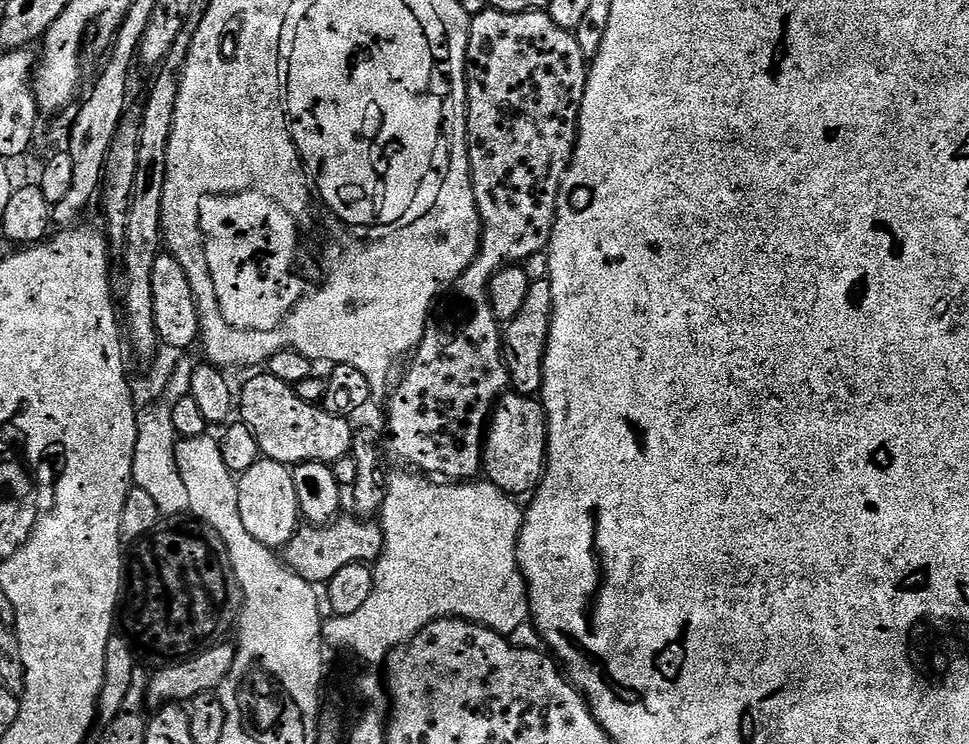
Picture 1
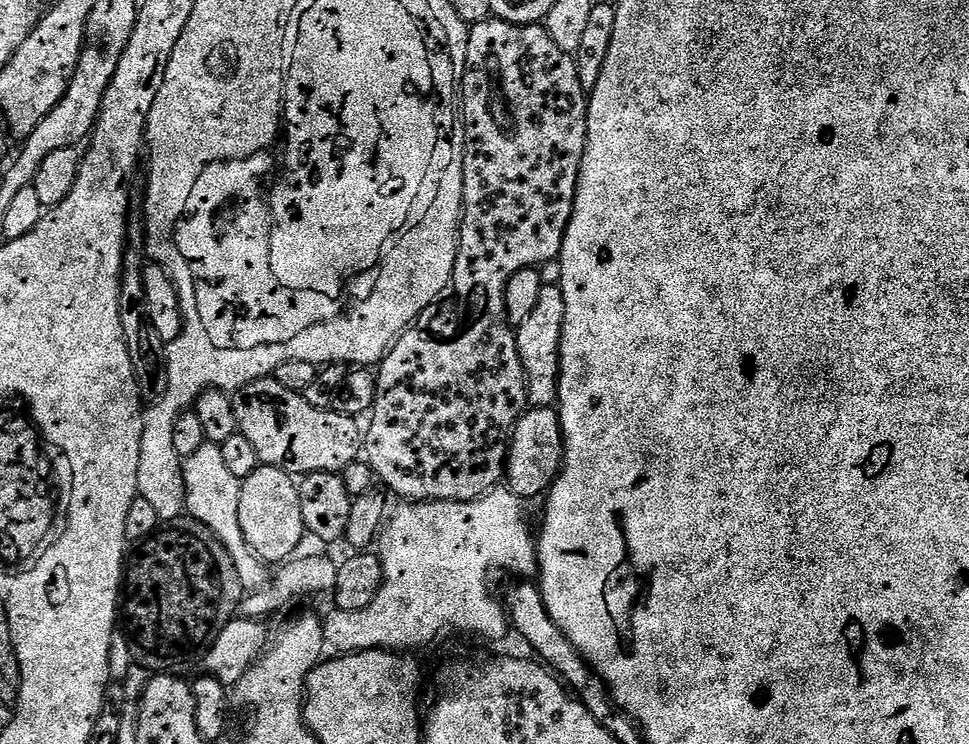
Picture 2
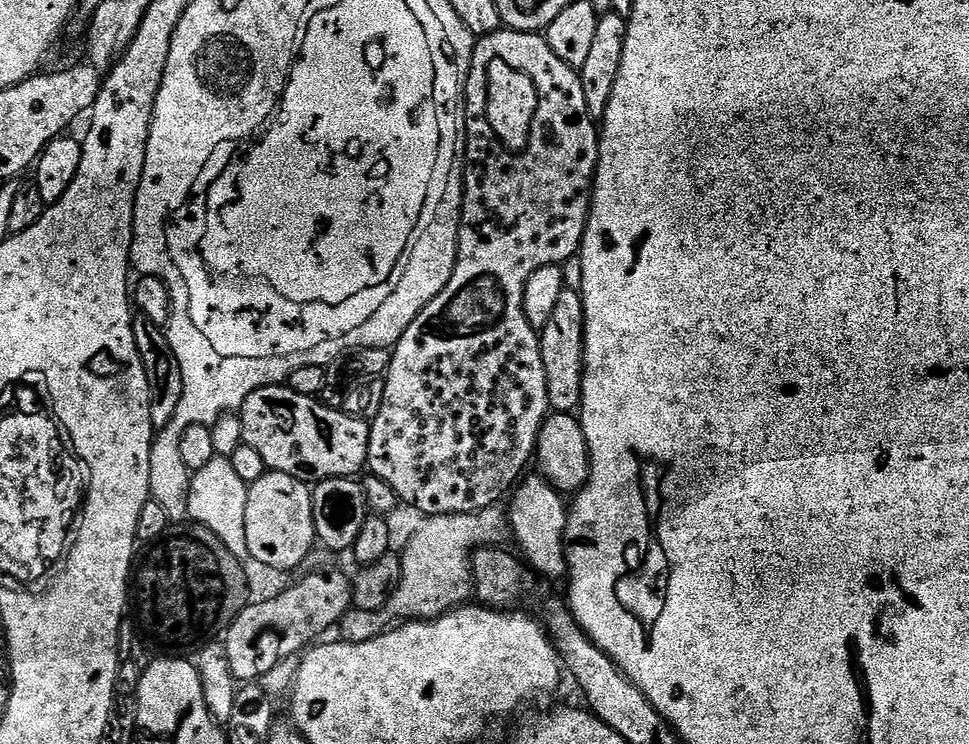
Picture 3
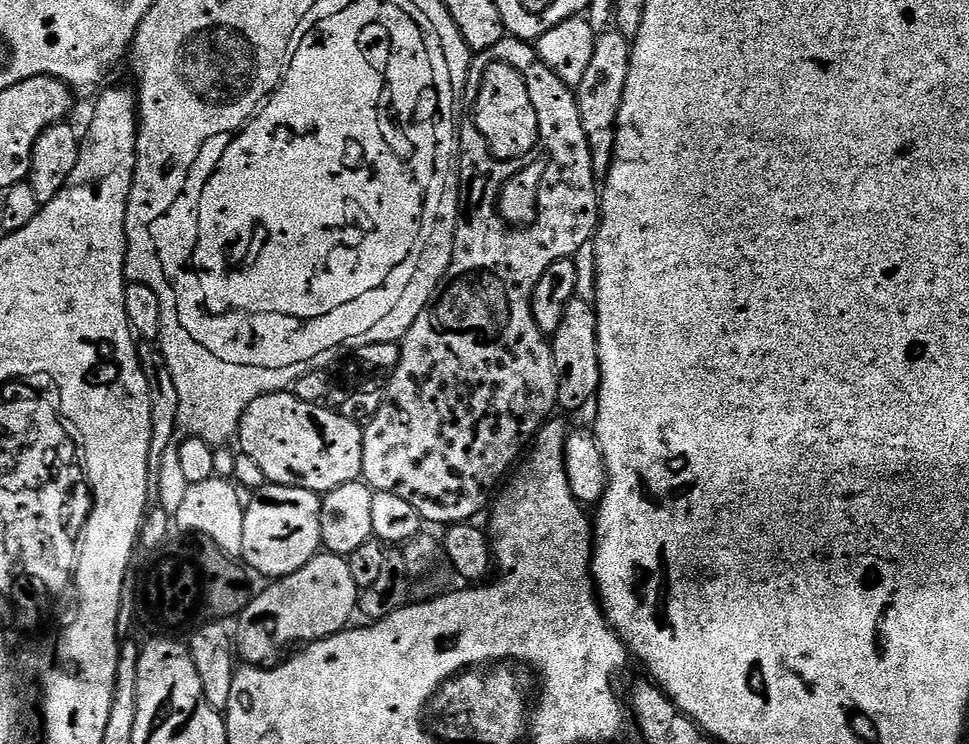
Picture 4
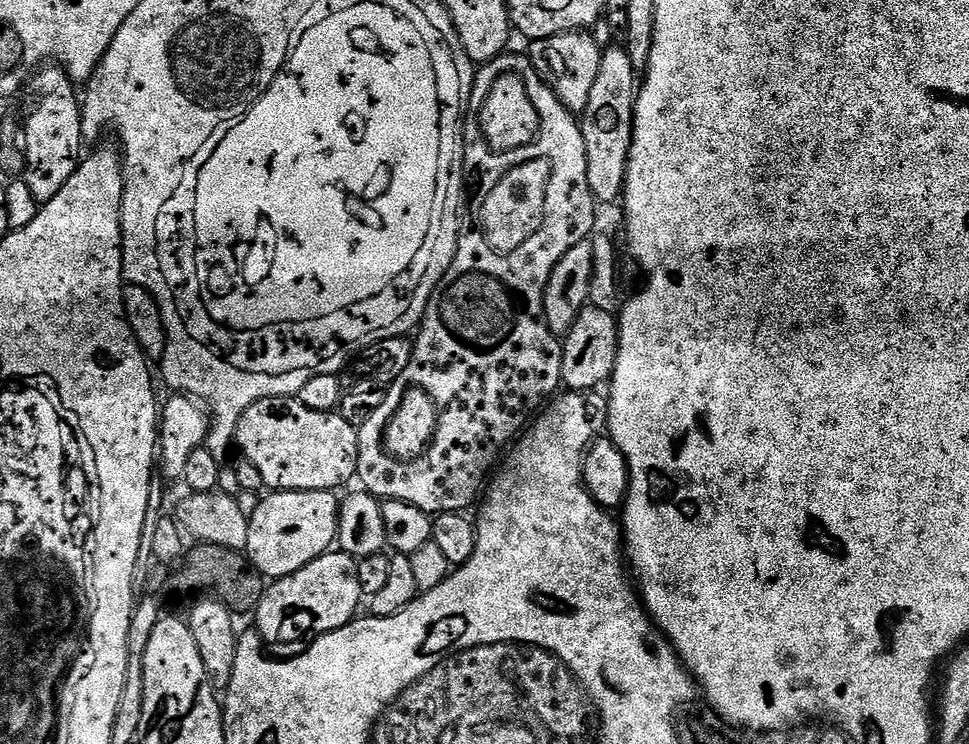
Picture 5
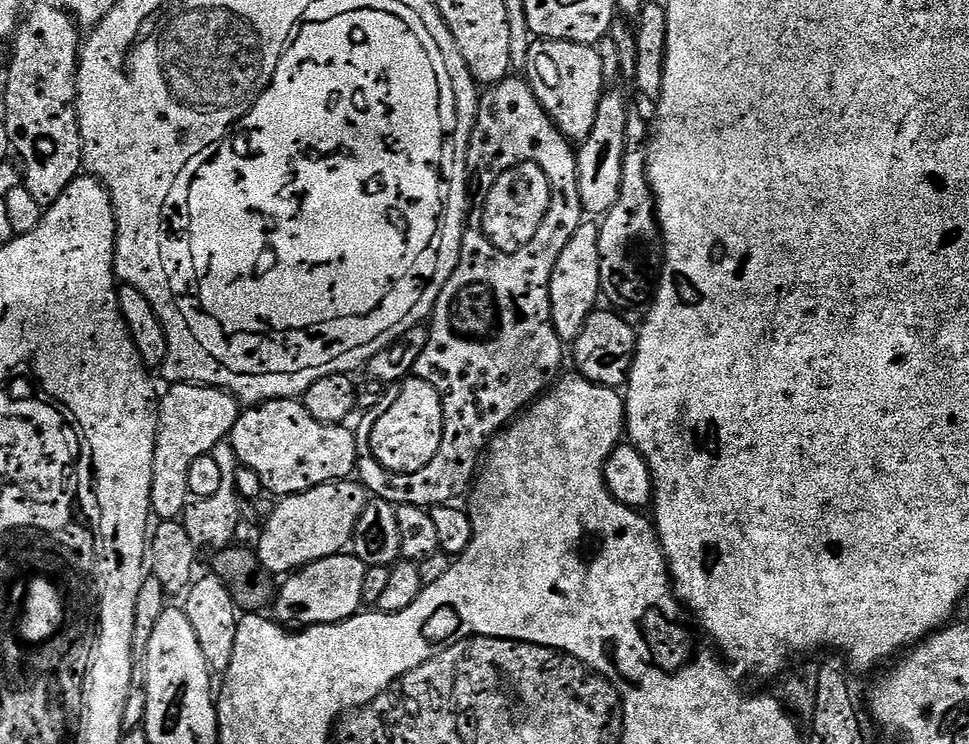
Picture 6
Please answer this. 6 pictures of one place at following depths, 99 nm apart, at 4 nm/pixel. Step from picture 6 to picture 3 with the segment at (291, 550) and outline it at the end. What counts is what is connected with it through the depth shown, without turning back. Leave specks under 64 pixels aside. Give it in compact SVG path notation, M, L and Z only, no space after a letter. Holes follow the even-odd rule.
M265 471L258 482L248 485L246 498L246 552L264 568L288 572L312 552L317 543L311 508L312 488L290 474Z

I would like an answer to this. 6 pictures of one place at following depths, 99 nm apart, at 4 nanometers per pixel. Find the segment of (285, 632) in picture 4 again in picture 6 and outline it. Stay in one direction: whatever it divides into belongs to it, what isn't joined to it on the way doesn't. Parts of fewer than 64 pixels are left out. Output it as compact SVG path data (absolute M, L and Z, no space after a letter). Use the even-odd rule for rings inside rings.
M341 554L338 556L327 556L307 564L305 568L299 569L287 577L285 584L279 585L276 599L274 601L274 616L281 625L291 626L296 630L312 628L316 624L337 624L348 620L351 616L361 611L364 599L362 598L362 578L364 577L365 565L353 554Z

